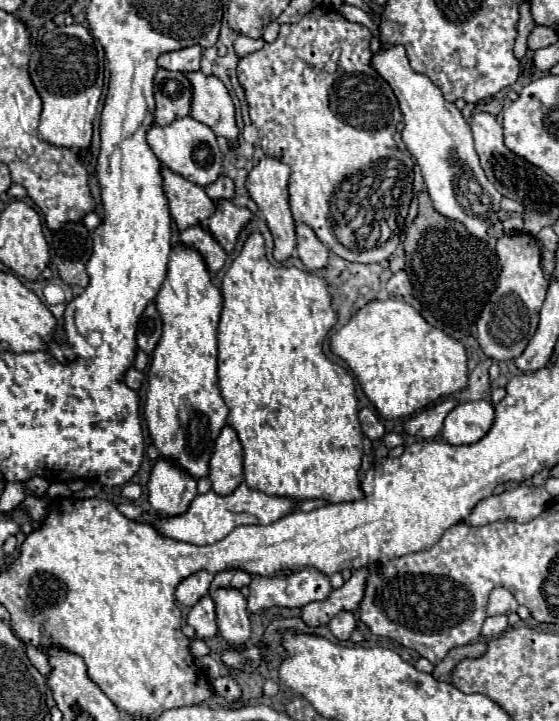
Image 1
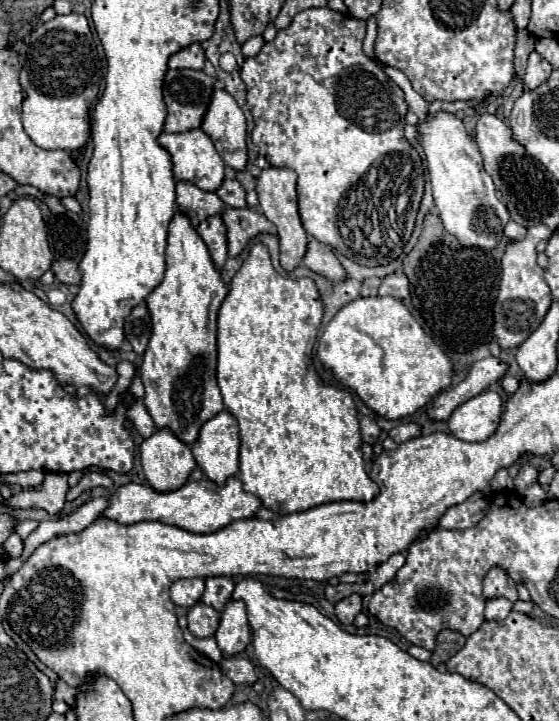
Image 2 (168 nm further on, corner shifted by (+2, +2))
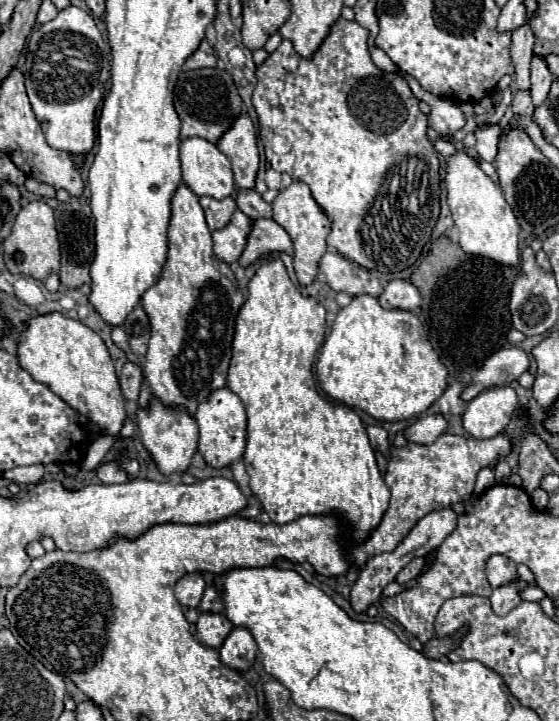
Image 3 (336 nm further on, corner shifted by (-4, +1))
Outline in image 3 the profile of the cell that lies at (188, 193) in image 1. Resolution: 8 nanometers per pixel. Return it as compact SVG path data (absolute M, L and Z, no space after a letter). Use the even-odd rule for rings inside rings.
M201 197L201 207L203 207L205 215L207 215L205 219L207 219L207 225L209 225L211 231L223 229L231 221L231 215L237 209L233 197L225 197L221 201L217 201L213 197Z

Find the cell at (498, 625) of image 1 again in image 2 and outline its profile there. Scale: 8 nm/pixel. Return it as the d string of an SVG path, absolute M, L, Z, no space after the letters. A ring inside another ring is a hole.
M493 598L487 600L487 608L485 608L485 620L505 620L507 614L511 612L513 602L509 602L507 598Z

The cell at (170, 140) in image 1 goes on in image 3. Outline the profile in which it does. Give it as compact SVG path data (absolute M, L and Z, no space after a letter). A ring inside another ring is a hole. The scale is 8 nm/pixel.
M191 137L181 143L181 169L183 183L199 197L207 195L213 199L225 199L235 191L229 159L217 149L217 145L201 137Z

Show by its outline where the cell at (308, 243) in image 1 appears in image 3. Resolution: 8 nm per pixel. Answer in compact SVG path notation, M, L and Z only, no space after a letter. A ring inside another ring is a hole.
M327 251L323 255L319 263L319 273L325 275L325 281L333 291L343 291L349 295L369 293L373 297L379 297L383 291L377 277L373 277L357 263L345 259L337 251Z

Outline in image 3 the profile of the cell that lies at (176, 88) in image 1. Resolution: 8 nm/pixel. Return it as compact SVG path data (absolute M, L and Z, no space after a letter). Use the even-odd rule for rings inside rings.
M217 67L183 71L179 75L179 81L175 87L175 111L181 119L181 139L203 137L211 143L219 143L225 131L231 129L233 121L239 115L247 113L231 73Z

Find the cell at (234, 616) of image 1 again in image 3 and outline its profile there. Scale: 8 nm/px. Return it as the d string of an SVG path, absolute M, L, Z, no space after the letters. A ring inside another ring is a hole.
M235 627L219 649L223 665L235 671L247 671L257 657L257 643L245 627Z

